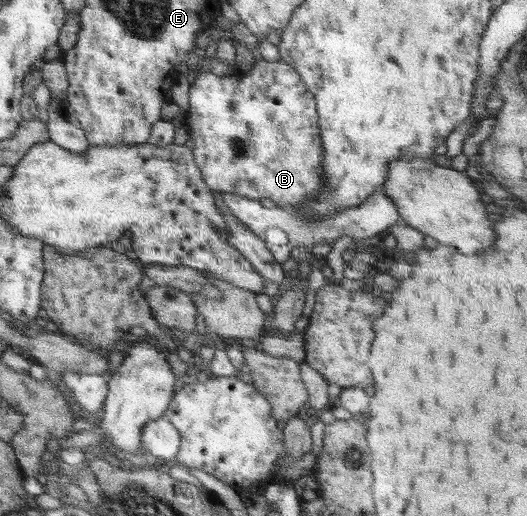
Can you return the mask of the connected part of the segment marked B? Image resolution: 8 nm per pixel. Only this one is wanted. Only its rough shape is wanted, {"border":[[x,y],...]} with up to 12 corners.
{"border":[[285,61],[198,74],[183,126],[211,189],[324,188],[314,94]]}

